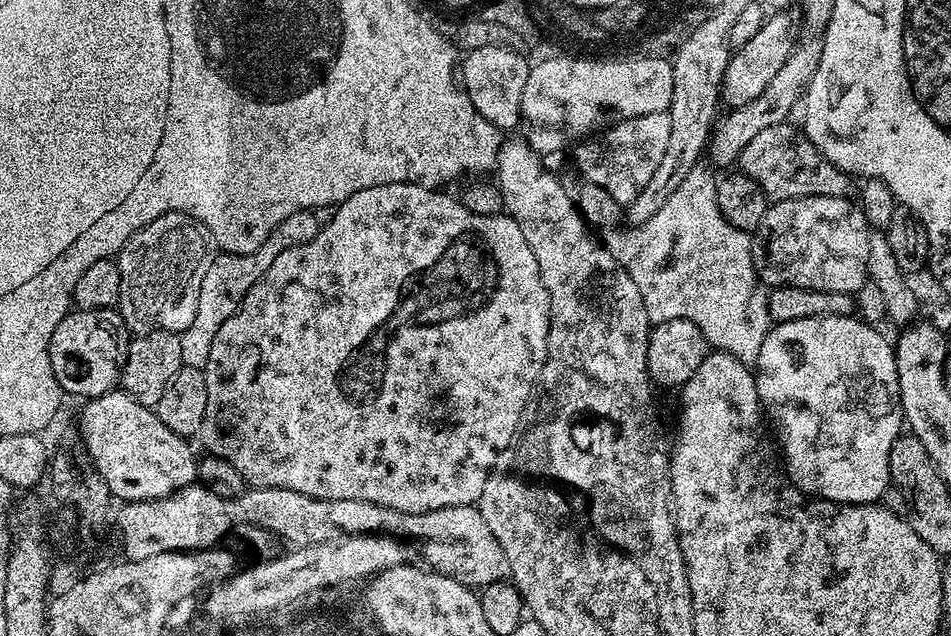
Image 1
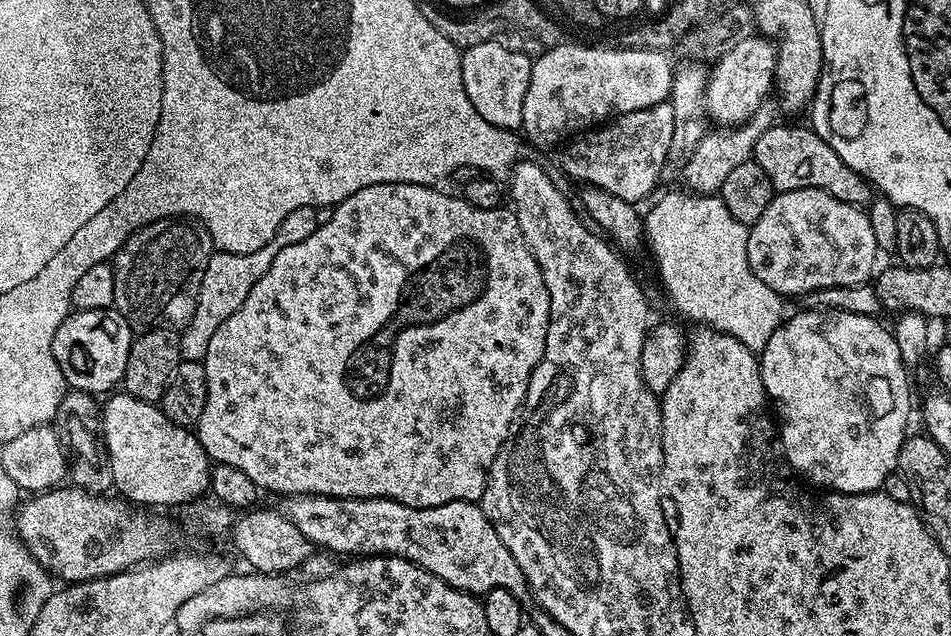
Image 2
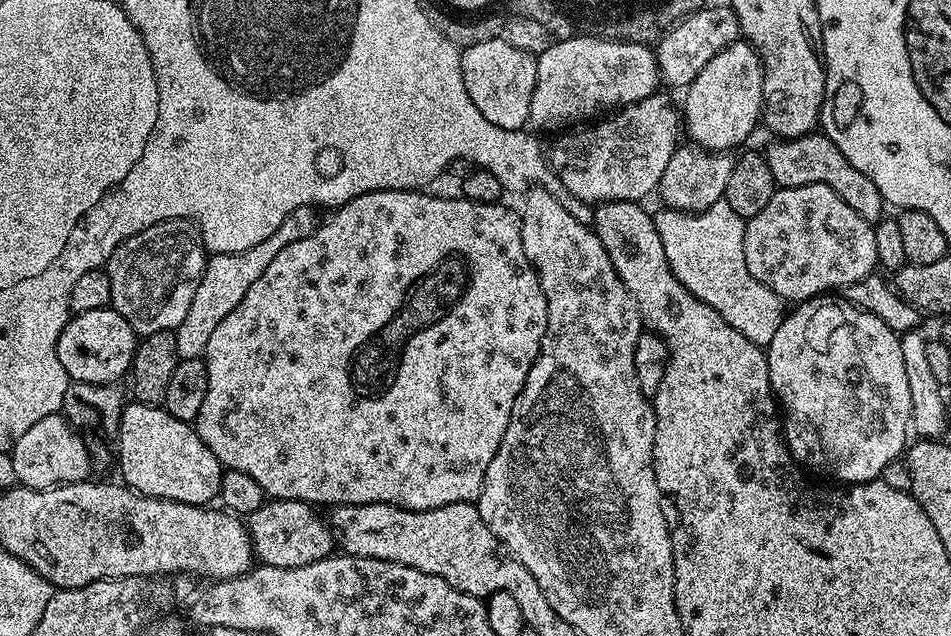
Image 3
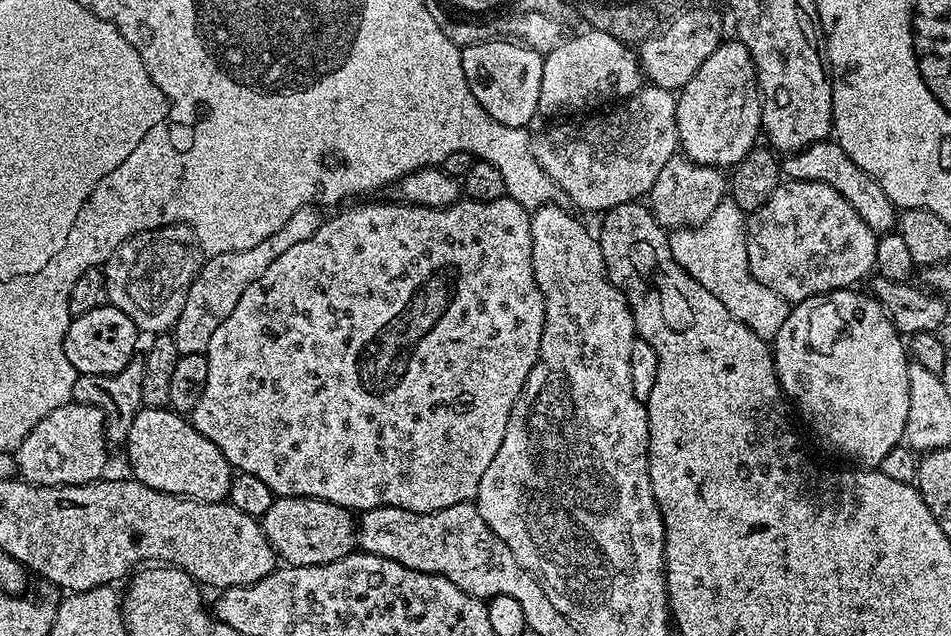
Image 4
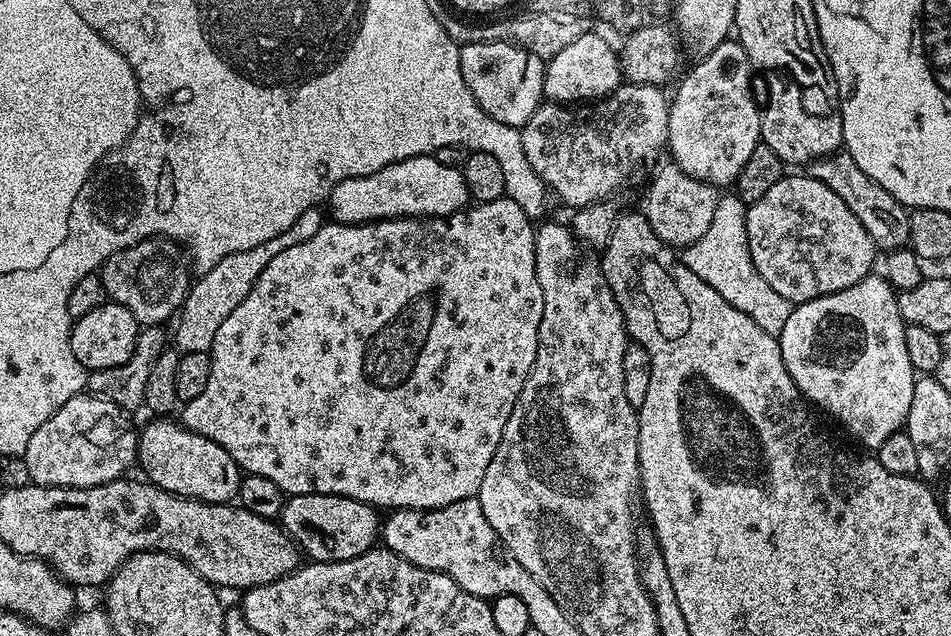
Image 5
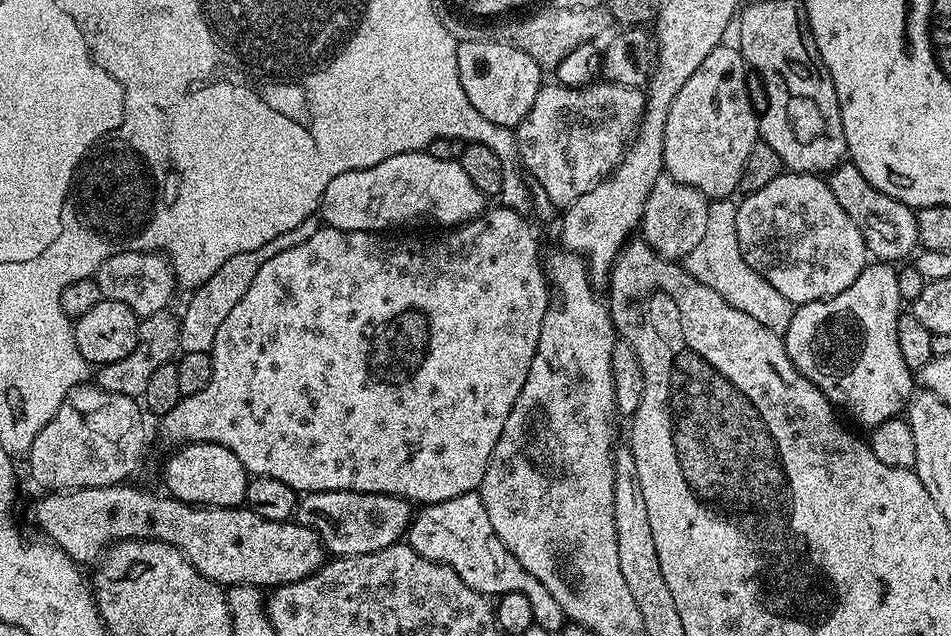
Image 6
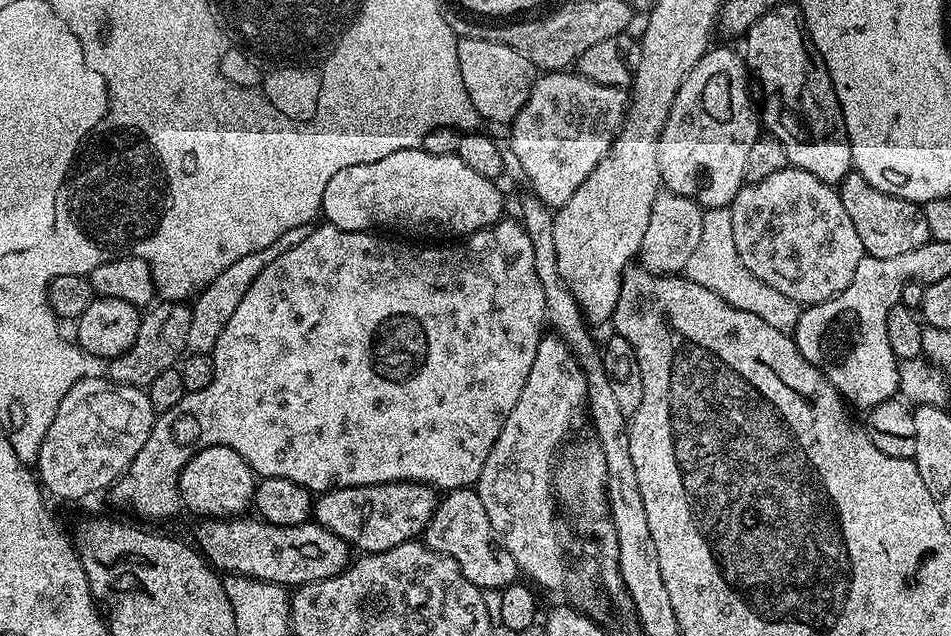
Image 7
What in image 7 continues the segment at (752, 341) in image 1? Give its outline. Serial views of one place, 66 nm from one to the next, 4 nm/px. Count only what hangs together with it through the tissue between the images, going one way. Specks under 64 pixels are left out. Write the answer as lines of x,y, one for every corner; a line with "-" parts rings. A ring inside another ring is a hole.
731,207
704,209
702,235
694,254
690,254
690,259
686,261
683,275
687,276
690,282
698,282
698,286
706,286
706,290
714,290
714,294
730,302
730,306
738,310
746,310
746,314
758,314
758,318
762,318
762,322
770,322
774,330
791,333
800,318
802,308
794,302
794,298
786,298
786,294
778,294
774,286
766,286
762,278
754,278
754,274
746,270
738,254
738,246
734,246

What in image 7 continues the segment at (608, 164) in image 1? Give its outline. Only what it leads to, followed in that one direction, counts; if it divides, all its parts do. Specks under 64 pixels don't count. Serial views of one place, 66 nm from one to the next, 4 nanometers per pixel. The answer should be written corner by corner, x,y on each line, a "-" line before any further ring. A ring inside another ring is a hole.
572,70
546,72
535,77
530,98
518,110
512,119
512,152
528,179
531,191
548,208
560,208
570,202
570,194
590,178
590,170
602,162
606,150
610,150
612,138
624,124
624,114
628,111
629,93
614,86
598,86
598,82
590,82
584,76

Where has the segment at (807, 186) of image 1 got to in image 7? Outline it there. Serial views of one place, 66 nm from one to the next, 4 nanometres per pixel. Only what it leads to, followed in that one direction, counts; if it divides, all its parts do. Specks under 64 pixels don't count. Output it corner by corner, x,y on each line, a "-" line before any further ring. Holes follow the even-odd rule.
852,171
838,186
842,206
846,214
850,214
850,222
854,222
854,230
858,230
858,238
862,238
862,246
867,255
874,258
894,258
894,254
906,254
910,250
918,250
930,239
930,226
926,226
926,214
917,201
903,200
885,192
872,188
862,178
862,174

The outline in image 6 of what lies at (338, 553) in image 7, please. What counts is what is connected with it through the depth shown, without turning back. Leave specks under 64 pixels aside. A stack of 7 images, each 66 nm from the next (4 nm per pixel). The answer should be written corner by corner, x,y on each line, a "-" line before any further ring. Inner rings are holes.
123,482
105,488
53,491
36,504
36,524
51,543
63,550
79,566
95,565
102,553
120,540
157,540
178,549
193,566
221,586
249,584
251,588
271,590
281,584
293,584
314,574
326,562
326,549
318,534
295,522
270,522
246,506
206,508
183,504
167,494
155,496
144,488
131,488

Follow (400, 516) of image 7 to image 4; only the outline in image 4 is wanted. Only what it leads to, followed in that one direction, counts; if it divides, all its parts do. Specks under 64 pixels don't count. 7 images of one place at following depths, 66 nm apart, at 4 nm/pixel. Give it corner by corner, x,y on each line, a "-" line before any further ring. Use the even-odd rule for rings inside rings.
277,496
262,518
264,533
285,565
301,568
338,562
358,548
358,520
351,508
309,496

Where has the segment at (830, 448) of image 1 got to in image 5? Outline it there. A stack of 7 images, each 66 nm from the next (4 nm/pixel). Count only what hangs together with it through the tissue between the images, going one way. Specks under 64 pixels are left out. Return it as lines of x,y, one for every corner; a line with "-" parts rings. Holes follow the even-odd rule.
870,274
854,286
846,286
846,290
838,290
834,294
819,296
813,300
808,300
805,304
798,304
793,307
790,319
786,321
786,326
782,326
779,334
780,349
782,350
782,362
786,362
786,370
790,378
794,380
794,386
798,386
801,396
809,405
821,408
824,412
829,412
854,439
860,444
865,444
868,450
877,450
891,435
901,431
907,425
910,414
910,402
914,398
914,386
916,385
918,374
914,366
910,366
910,358
906,351
906,325
898,310
897,291
892,287
892,283
885,280
883,275

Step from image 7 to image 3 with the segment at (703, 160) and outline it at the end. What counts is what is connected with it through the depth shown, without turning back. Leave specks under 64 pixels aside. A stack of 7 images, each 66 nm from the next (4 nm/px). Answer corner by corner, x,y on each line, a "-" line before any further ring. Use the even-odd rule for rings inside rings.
733,42
724,47
718,54
714,54
714,58
710,58
710,62
706,62
706,66
702,66
702,70
694,78
694,82
688,85
686,91
683,93
684,104
682,100
682,124
686,129
686,136
688,136
693,145
708,149
709,152
727,152
729,150
736,150
741,147
740,143
755,130
756,124
761,123
762,109
764,107
764,65
760,62
760,55
756,53
755,48
747,42

